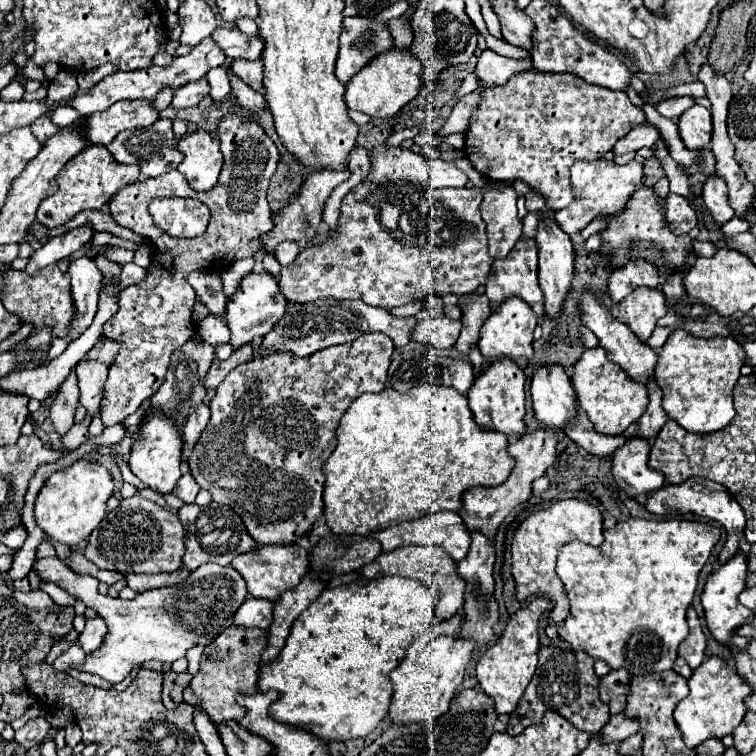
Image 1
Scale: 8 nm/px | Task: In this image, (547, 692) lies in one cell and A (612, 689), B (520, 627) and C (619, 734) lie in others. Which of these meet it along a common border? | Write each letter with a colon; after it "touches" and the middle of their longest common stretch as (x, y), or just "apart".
A: touches (601, 698)
B: touches (530, 680)
C: touches (605, 724)

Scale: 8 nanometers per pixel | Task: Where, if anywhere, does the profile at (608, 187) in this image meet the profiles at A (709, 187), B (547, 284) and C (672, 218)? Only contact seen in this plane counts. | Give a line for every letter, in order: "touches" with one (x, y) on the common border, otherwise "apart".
A: apart
B: touches (559, 226)
C: apart

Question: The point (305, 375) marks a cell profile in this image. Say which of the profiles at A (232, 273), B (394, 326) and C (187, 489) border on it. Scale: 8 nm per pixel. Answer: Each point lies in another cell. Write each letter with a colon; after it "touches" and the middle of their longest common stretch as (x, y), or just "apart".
A: apart
B: touches (336, 345)
C: touches (193, 477)

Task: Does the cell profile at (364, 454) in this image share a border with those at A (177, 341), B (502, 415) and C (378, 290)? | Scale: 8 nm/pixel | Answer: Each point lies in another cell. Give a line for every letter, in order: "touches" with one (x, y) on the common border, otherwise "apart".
A: apart
B: touches (480, 425)
C: apart

